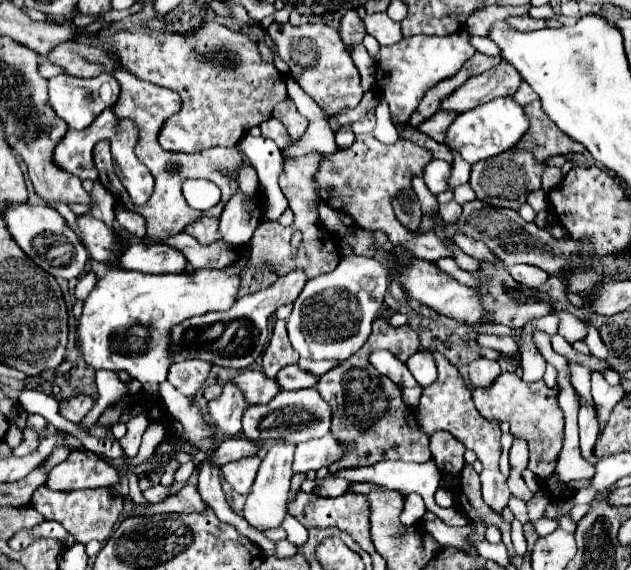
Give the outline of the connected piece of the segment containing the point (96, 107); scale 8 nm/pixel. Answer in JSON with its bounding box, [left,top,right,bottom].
[48,74,120,130]

